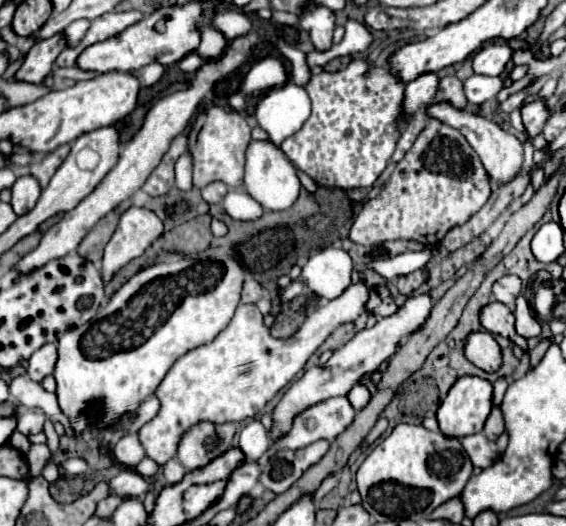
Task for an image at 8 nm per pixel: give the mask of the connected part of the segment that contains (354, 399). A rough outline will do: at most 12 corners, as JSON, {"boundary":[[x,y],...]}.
{"boundary":[[361,381],[347,393],[355,411],[369,403],[371,391]]}

